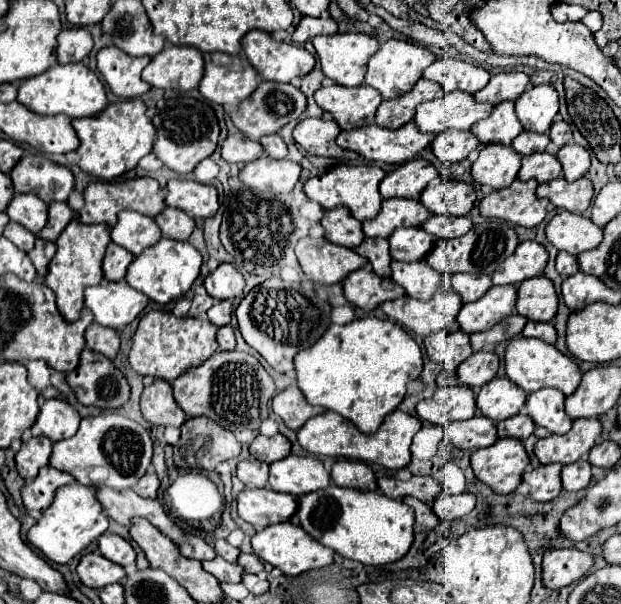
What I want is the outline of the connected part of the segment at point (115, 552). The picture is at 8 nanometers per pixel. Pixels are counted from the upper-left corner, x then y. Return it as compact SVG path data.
M105 533L103 537L99 537L99 551L101 551L101 555L105 559L115 561L121 567L127 567L127 565L133 565L135 563L135 551L133 551L131 543L125 541L119 535Z

